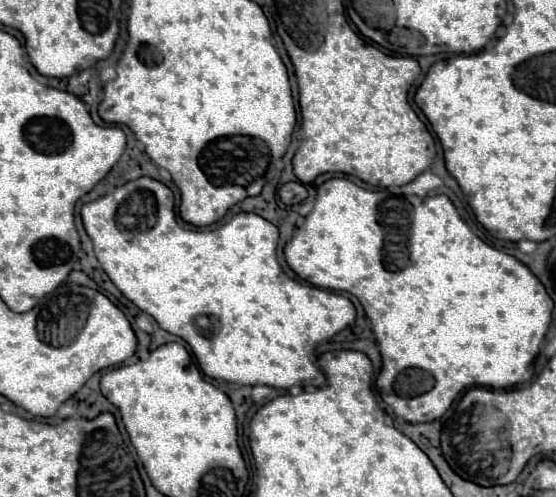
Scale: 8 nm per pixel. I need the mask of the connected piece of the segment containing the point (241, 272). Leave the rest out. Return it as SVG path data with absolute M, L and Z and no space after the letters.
M154 178L132 180L132 182L116 188L112 194L106 194L106 196L94 200L94 202L84 204L82 220L84 220L84 228L86 228L88 236L94 242L94 252L96 252L104 272L108 274L108 278L116 284L116 288L128 300L132 300L140 310L148 312L160 324L160 328L164 328L170 334L184 338L190 344L190 348L192 348L192 352L194 352L194 356L196 356L196 360L198 360L198 364L200 364L200 368L206 376L222 378L226 382L234 382L234 384L243 386L264 385L274 386L274 388L290 388L290 386L300 384L300 382L306 382L306 386L308 384L310 386L324 386L326 384L326 376L314 364L312 352L320 342L329 340L340 330L348 328L356 318L356 310L354 310L354 304L342 294L336 294L336 292L294 280L284 274L284 270L282 270L282 266L278 264L278 258L276 258L276 246L278 246L280 234L278 234L278 228L272 222L268 222L262 216L252 214L252 212L240 212L230 222L220 226L218 230L210 230L210 232L208 230L188 230L182 224L178 224L178 220L176 220L172 190L168 186L164 186L162 182L154 180Z

